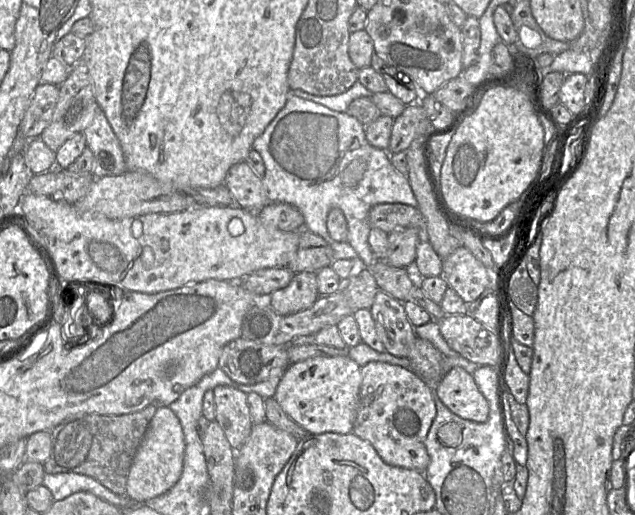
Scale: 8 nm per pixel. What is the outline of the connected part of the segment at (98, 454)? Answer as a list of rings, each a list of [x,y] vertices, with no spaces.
[[[151,404],[138,412],[133,412],[133,413],[123,414],[123,415],[101,415],[101,414],[96,414],[96,413],[89,413],[89,414],[77,414],[77,415],[68,417],[67,419],[65,419],[63,422],[58,424],[56,427],[54,427],[50,431],[51,438],[52,438],[52,448],[51,448],[51,454],[50,454],[48,460],[43,464],[45,473],[46,474],[56,474],[56,473],[73,472],[73,473],[84,474],[84,475],[94,478],[95,480],[100,482],[103,486],[105,486],[106,488],[108,488],[110,491],[112,491],[113,493],[115,493],[117,495],[126,494],[126,484],[127,484],[130,467],[132,465],[136,451],[147,430],[148,424],[150,423],[152,417],[154,416],[158,406],[165,406],[165,405]]]

